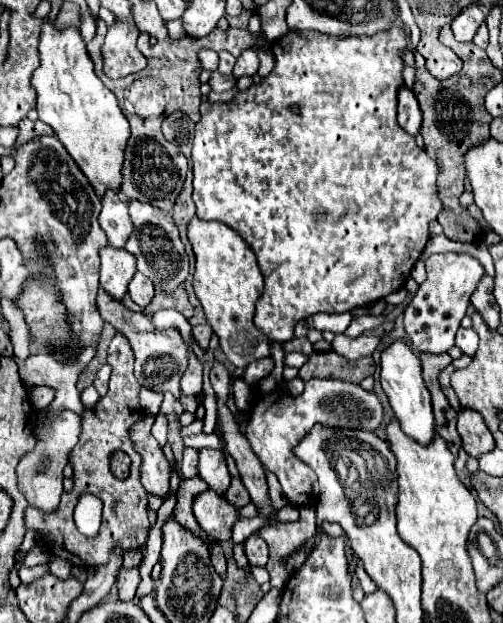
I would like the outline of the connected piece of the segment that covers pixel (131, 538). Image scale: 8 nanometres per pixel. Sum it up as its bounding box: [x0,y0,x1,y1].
[24,333,150,567]

